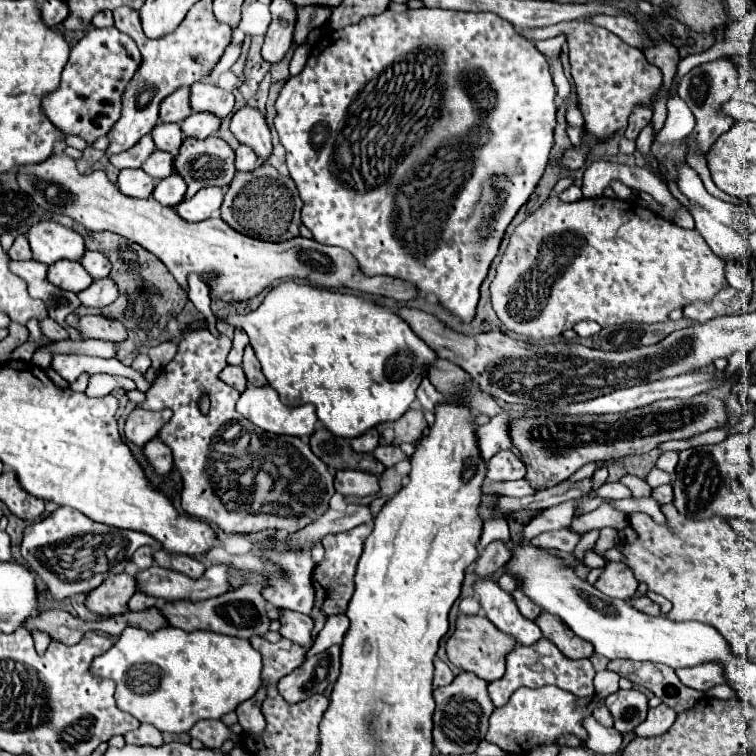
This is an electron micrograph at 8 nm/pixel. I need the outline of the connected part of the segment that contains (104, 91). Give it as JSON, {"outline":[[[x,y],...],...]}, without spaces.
{"outline":[[[91,27],[87,31],[87,35],[71,47],[69,61],[67,61],[63,73],[61,73],[59,89],[55,89],[53,95],[43,97],[43,113],[47,115],[47,119],[55,127],[61,129],[61,133],[65,133],[65,135],[77,135],[77,137],[85,139],[87,145],[91,145],[95,139],[107,135],[109,129],[111,129],[111,125],[115,125],[115,121],[119,119],[119,113],[121,113],[121,95],[123,95],[127,83],[131,81],[131,77],[135,75],[139,63],[141,63],[139,49],[137,49],[135,41],[129,35],[121,33],[117,27],[105,27],[105,29]]]}

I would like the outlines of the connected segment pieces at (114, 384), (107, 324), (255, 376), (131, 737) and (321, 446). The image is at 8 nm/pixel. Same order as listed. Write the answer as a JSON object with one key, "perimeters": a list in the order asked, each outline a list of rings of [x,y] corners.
{"perimeters":[[[[95,375],[89,379],[89,387],[87,387],[87,395],[89,397],[105,397],[109,395],[113,389],[135,389],[135,383],[131,379],[125,377],[113,377],[113,375]]],[[[83,315],[77,331],[83,339],[101,339],[113,343],[121,343],[127,339],[127,327],[121,321],[105,315]]],[[[247,345],[247,349],[245,349],[245,355],[243,355],[243,371],[245,371],[245,375],[247,375],[247,381],[251,383],[251,385],[257,385],[257,387],[263,387],[263,385],[267,385],[267,381],[265,381],[265,375],[263,375],[263,371],[261,371],[261,365],[259,365],[259,361],[257,361],[257,357],[255,357],[255,353],[253,353],[253,349],[251,349],[251,345]]],[[[141,723],[139,729],[129,731],[129,733],[125,735],[125,741],[131,743],[131,745],[151,745],[151,747],[163,745],[161,731],[155,729],[155,725],[149,725],[149,723]]],[[[327,429],[315,431],[311,435],[309,445],[311,451],[331,469],[331,473],[339,469],[359,469],[379,477],[385,471],[385,467],[379,461],[375,461],[371,453],[355,453],[349,445],[349,439],[337,437]]]]}

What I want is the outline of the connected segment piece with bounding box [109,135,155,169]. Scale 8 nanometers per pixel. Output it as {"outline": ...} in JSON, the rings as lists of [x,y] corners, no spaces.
{"outline":[[[145,135],[135,147],[131,147],[119,155],[111,155],[109,161],[117,169],[139,169],[153,151],[155,151],[155,143],[151,141],[149,135]]]}

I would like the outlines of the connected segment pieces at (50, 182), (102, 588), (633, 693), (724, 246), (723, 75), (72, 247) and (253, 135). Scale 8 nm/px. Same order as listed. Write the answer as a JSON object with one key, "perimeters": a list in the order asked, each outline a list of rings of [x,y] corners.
{"perimeters":[[[[53,155],[39,165],[21,165],[17,169],[19,187],[45,211],[67,215],[89,231],[113,231],[129,241],[139,243],[153,255],[157,255],[169,269],[169,273],[187,287],[187,275],[217,271],[217,279],[209,283],[211,295],[223,301],[249,301],[257,297],[265,287],[281,279],[301,279],[323,289],[349,287],[363,293],[385,295],[397,301],[411,301],[419,295],[419,289],[409,281],[401,281],[389,275],[365,275],[355,265],[355,257],[339,247],[329,247],[313,239],[295,237],[283,243],[269,243],[261,239],[235,233],[223,219],[205,219],[201,223],[183,221],[171,207],[159,205],[151,199],[133,199],[119,193],[105,171],[93,171],[83,175],[75,167],[75,159],[69,155]]],[[[127,573],[111,575],[111,577],[107,577],[107,581],[103,581],[103,585],[99,585],[99,589],[93,589],[89,593],[87,607],[103,617],[125,613],[127,601],[133,597],[135,591],[137,591],[135,577],[131,577]]],[[[637,689],[617,691],[609,695],[605,703],[615,719],[615,729],[619,733],[631,733],[639,723],[645,721],[647,711],[649,711],[647,697]]],[[[691,205],[689,209],[695,219],[695,229],[701,233],[701,237],[707,241],[707,245],[711,247],[711,251],[715,255],[727,257],[727,259],[737,259],[743,265],[747,265],[747,261],[749,261],[747,243],[733,229],[715,221],[709,215],[709,211],[705,211],[703,207]]],[[[717,59],[717,61],[701,65],[701,67],[695,67],[681,79],[677,95],[689,105],[689,109],[695,115],[695,129],[693,129],[691,137],[695,139],[699,153],[707,155],[711,151],[711,145],[719,139],[719,135],[729,131],[731,125],[735,123],[731,117],[725,117],[723,113],[719,113],[719,105],[723,105],[731,99],[731,95],[737,91],[737,85],[739,85],[739,71],[733,65],[733,61],[729,61],[729,59]]],[[[41,221],[31,225],[31,229],[27,231],[27,239],[31,243],[35,261],[51,265],[59,259],[79,261],[83,257],[83,237],[69,227],[61,227],[63,225],[55,221]]],[[[249,105],[241,107],[231,119],[231,133],[243,145],[249,145],[261,159],[271,155],[271,131],[259,109]]]]}

